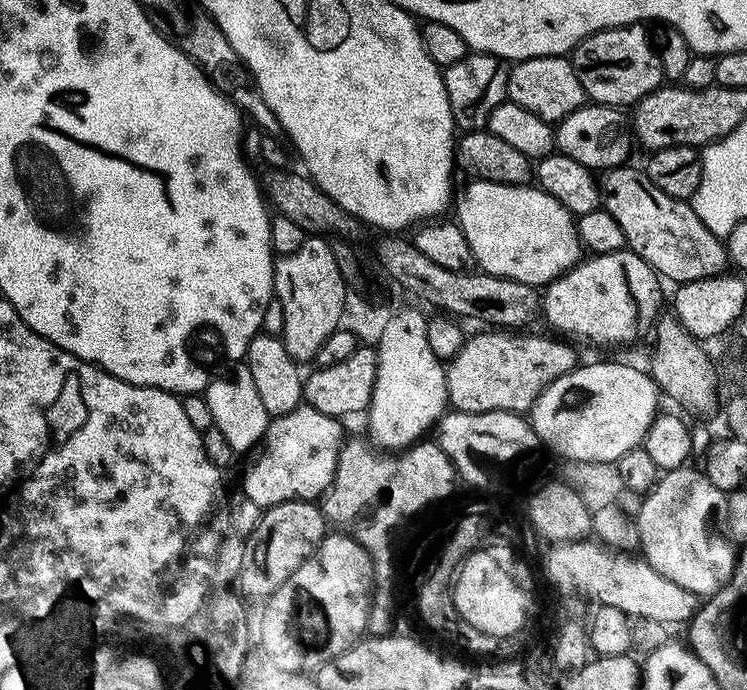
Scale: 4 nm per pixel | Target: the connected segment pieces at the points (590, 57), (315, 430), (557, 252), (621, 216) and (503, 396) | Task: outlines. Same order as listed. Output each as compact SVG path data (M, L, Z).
M643 23L623 24L621 28L604 28L600 32L590 34L572 49L570 59L574 66L574 74L578 74L578 82L582 82L582 90L591 103L618 109L623 109L624 104L635 106L642 98L646 98L646 94L650 94L665 83L660 56L650 39L650 32L648 36L644 28L647 27Z
M303 402L294 410L290 410L290 414L271 417L264 439L255 449L251 457L253 460L249 462L248 469L244 472L243 495L262 510L271 508L273 504L282 504L291 500L319 501L336 477L338 454L342 443L340 424L341 421L337 417L322 414L322 410L314 410Z
M469 179L468 185L464 189L459 189L458 195L454 200L454 212L456 208L456 216L454 216L455 223L459 224L462 234L466 238L466 242L472 251L472 259L475 267L481 272L486 272L490 275L501 276L506 279L513 279L514 282L531 284L533 286L547 286L561 276L564 272L569 272L575 264L580 263L582 259L582 249L580 246L580 239L576 233L576 221L571 212L566 210L566 206L562 206L560 202L554 199L550 194L546 194L543 188L539 186L529 186L523 184L522 186L506 186L498 182L486 182L485 180Z
M620 165L619 168L611 168L603 175L603 180L600 180L601 205L622 228L627 249L638 254L659 277L665 281L668 279L678 286L716 276L717 273L725 271L730 264L725 241L711 234L710 230L703 226L689 201L663 194L641 169L632 167Z
M482 330L477 336L469 335L459 350L447 361L445 384L448 391L447 403L458 412L507 412L527 413L534 401L562 374L574 370L578 366L573 345L564 338L548 336L523 336L520 330Z

